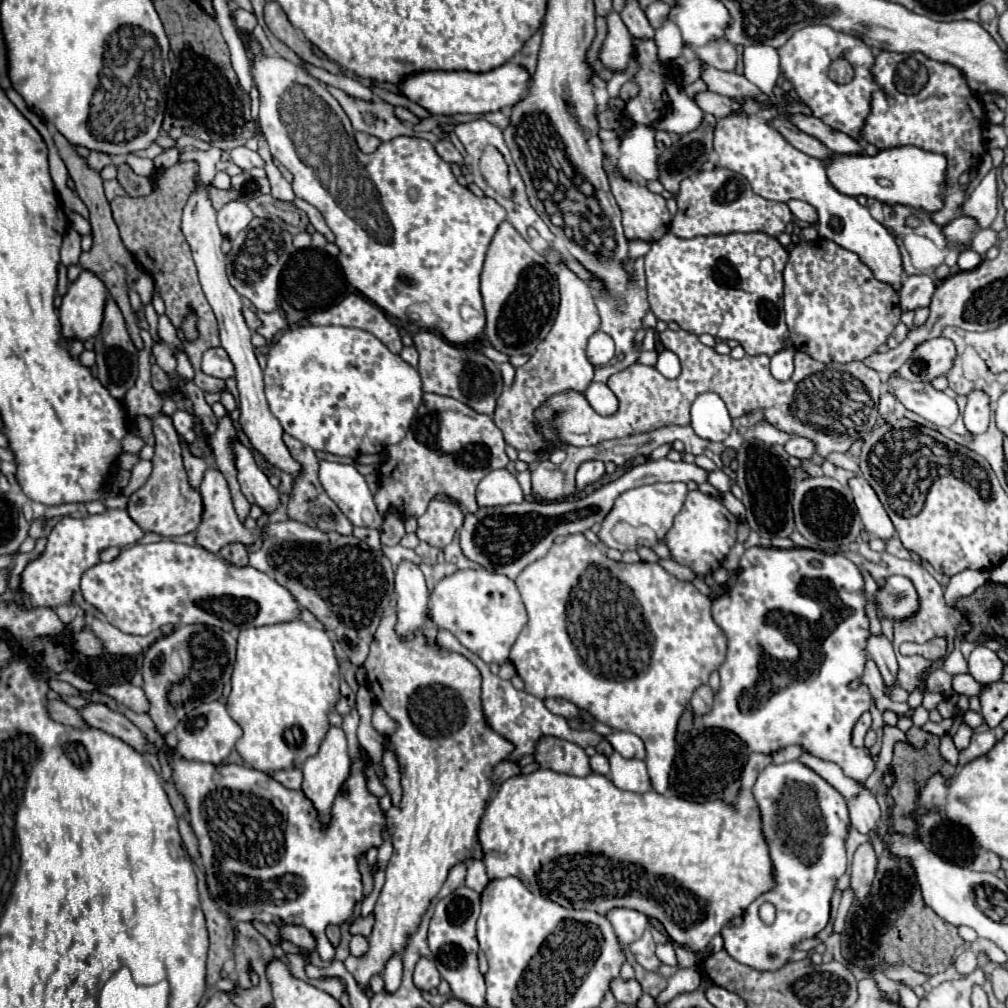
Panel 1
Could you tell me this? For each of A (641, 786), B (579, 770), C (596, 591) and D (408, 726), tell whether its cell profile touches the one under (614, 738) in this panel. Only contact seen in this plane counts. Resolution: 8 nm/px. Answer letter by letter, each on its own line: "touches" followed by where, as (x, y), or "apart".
A: touches (628, 758)
B: apart
C: touches (637, 736)
D: apart

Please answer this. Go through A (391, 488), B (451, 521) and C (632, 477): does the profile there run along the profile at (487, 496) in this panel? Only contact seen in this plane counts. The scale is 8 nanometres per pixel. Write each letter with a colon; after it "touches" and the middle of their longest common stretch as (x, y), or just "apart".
A: touches (479, 482)
B: apart
C: touches (502, 504)

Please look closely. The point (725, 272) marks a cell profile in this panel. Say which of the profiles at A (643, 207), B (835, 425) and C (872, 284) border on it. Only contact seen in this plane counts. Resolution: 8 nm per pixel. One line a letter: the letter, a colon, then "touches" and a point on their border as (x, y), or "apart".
A: touches (660, 238)
B: touches (689, 331)
C: touches (782, 302)

